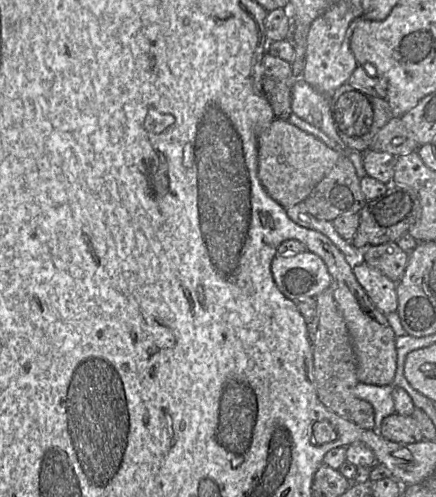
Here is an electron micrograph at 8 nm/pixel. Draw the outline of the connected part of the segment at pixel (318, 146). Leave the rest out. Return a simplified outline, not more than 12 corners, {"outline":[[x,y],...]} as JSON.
{"outline":[[276,117],[258,137],[258,176],[287,209],[341,155]]}

